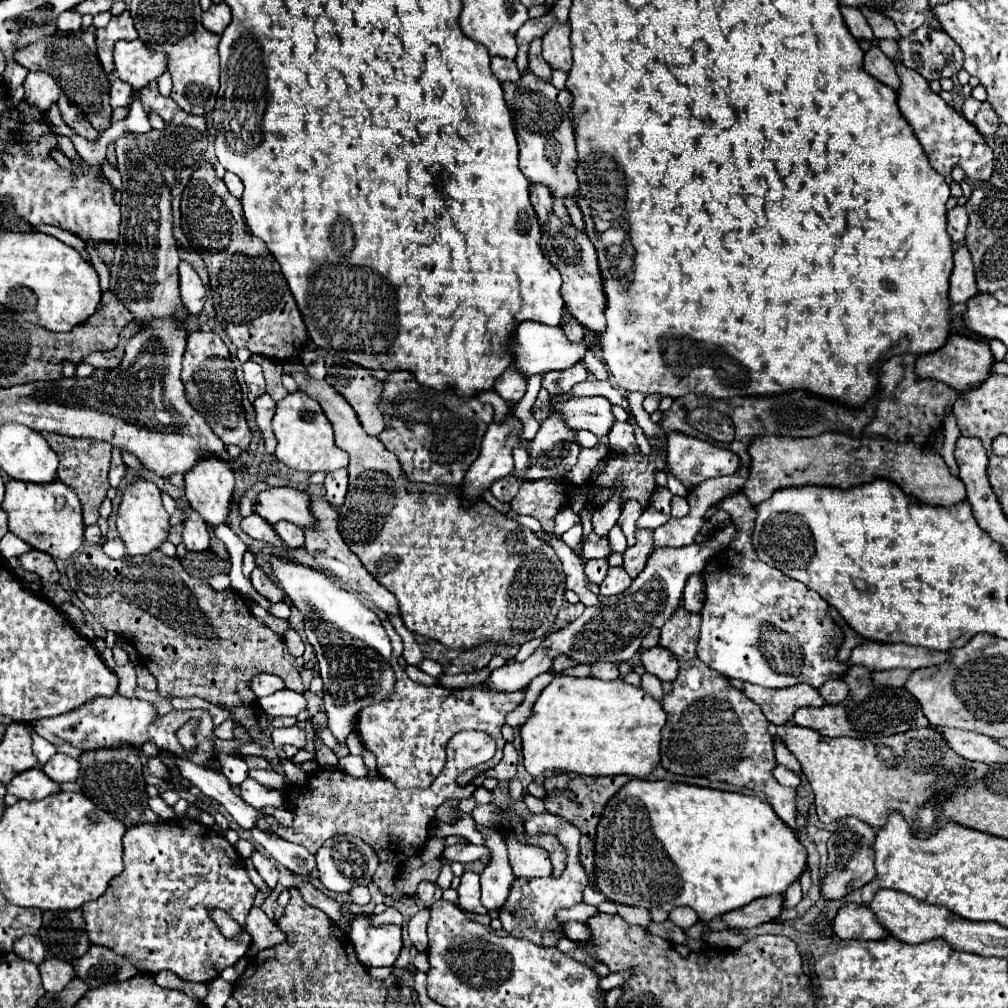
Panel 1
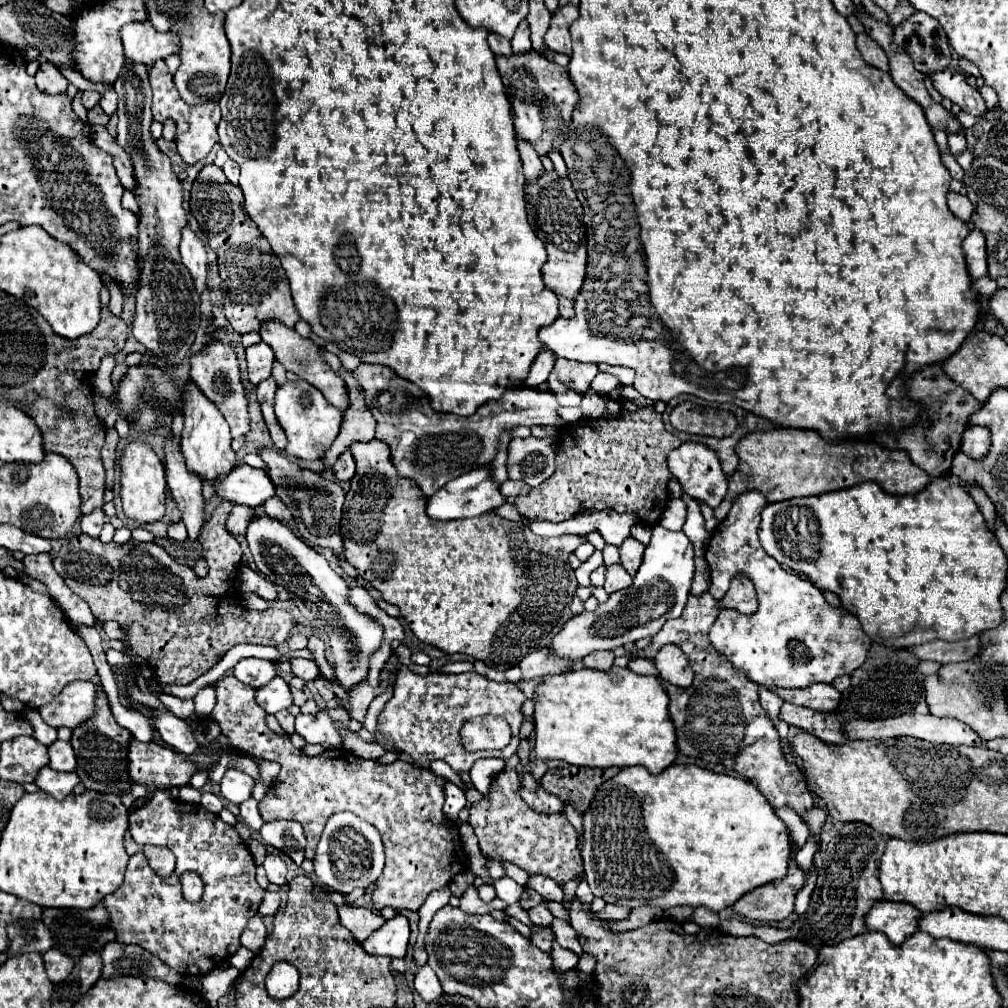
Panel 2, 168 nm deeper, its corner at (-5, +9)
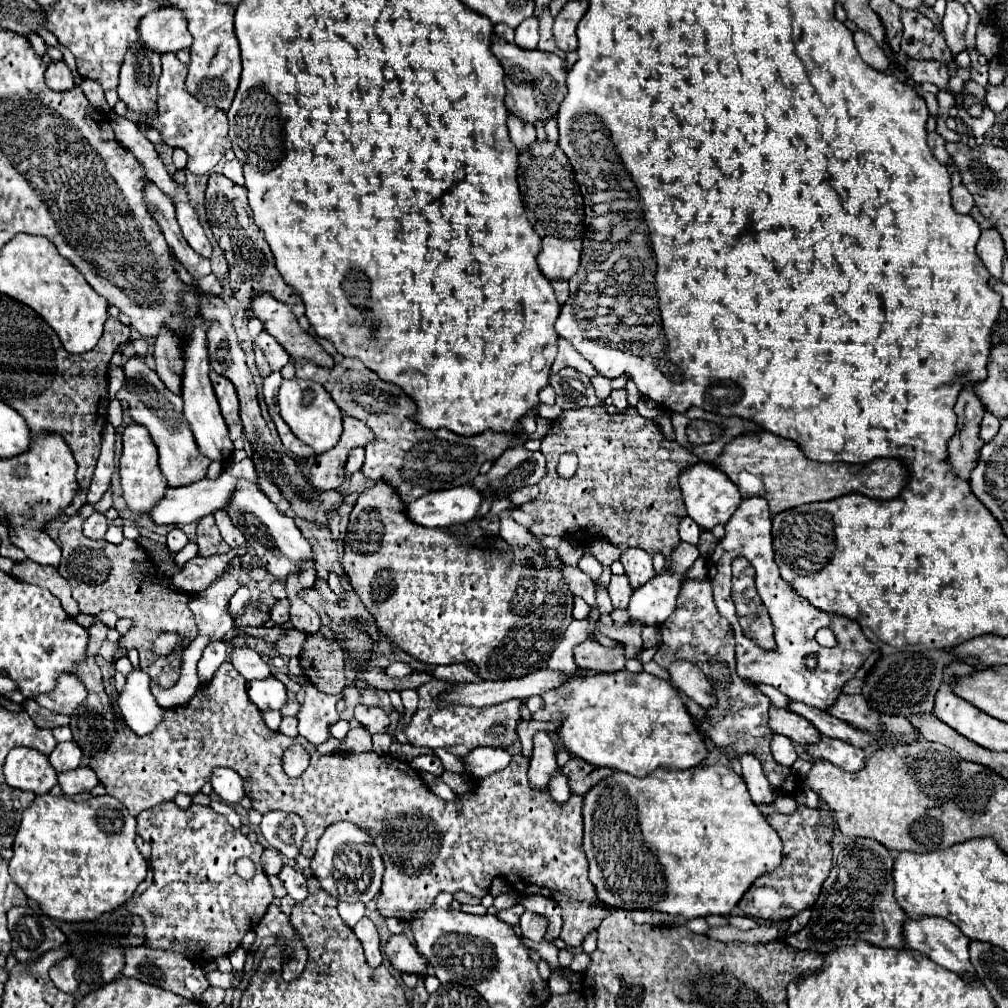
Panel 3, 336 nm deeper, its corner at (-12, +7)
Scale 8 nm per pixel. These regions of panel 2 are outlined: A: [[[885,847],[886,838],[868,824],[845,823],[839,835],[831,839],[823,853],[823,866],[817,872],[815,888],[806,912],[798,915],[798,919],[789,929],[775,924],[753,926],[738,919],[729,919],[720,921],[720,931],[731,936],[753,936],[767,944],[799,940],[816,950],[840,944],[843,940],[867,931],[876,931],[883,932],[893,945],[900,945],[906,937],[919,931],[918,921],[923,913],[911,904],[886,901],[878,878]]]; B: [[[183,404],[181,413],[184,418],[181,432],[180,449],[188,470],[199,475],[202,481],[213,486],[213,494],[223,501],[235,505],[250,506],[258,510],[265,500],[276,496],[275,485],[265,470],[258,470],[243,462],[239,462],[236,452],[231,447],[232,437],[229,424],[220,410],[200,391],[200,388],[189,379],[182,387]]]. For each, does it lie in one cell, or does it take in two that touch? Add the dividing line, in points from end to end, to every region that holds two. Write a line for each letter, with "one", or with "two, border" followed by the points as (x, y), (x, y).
A: two, border (885, 901), (877, 900), (863, 916), (863, 922), (868, 930)
B: two, border (237, 462), (225, 474), (221, 474), (212, 485)

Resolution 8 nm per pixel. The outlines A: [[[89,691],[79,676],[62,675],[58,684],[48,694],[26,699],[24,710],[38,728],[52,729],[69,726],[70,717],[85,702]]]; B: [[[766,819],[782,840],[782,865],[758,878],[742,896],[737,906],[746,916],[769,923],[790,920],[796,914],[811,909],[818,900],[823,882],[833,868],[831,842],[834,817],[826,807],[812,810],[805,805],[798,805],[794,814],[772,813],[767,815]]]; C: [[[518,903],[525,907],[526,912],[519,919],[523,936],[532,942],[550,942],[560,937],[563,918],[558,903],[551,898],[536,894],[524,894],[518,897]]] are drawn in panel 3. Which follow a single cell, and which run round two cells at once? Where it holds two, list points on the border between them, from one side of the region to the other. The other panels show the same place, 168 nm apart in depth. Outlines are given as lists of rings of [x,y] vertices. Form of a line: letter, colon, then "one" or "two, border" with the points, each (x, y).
A: two, border (34, 699), (54, 712), (70, 716)
B: one
C: two, border (526, 910), (535, 911), (547, 919), (547, 929), (543, 937), (545, 940)

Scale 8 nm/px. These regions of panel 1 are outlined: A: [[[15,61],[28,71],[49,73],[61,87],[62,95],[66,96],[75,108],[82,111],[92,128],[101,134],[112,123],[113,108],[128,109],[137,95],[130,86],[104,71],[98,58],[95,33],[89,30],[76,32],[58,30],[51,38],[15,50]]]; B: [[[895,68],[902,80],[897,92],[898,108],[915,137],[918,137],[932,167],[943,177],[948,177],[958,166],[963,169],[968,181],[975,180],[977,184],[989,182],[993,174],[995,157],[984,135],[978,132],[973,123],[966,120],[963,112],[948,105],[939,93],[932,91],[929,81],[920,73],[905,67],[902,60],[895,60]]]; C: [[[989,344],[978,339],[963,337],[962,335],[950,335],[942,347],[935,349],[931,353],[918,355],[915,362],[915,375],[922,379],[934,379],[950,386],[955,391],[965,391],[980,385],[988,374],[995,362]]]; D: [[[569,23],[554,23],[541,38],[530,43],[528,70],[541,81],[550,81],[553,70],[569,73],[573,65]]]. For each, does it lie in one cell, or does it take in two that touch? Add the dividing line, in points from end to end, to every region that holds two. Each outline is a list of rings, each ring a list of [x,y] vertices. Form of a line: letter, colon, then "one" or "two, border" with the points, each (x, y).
A: two, border (112, 76), (109, 91), (109, 104), (112, 108)
B: one
C: one
D: two, border (541, 38), (541, 57), (553, 69)

